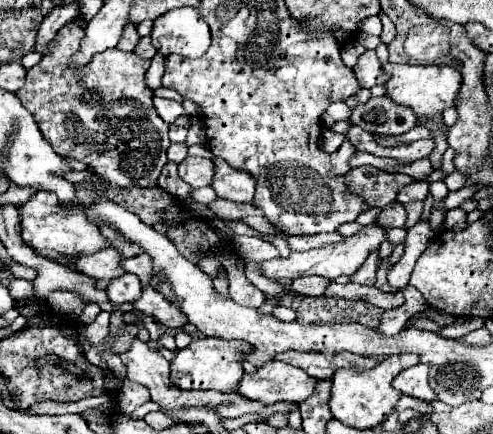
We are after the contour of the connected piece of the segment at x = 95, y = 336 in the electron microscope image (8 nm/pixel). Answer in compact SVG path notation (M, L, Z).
M101 311L93 323L84 326L80 334L85 336L92 345L97 346L108 336L109 325L110 313Z

